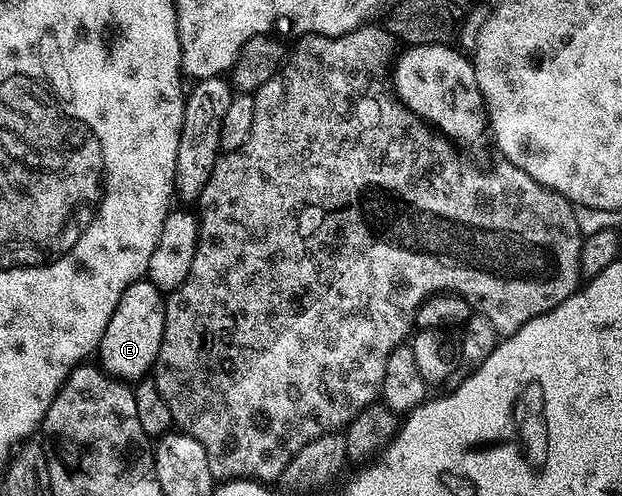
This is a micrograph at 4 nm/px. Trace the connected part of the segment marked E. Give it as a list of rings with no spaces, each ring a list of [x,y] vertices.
[[[142,279],[136,281],[135,283],[131,283],[131,287],[127,287],[127,291],[123,291],[121,293],[121,298],[119,299],[119,303],[115,307],[115,311],[111,315],[111,319],[107,323],[107,329],[103,331],[103,339],[101,340],[99,346],[99,364],[105,372],[112,374],[113,377],[118,379],[130,379],[129,377],[133,377],[132,379],[141,379],[146,376],[152,370],[153,364],[155,363],[155,359],[159,355],[159,343],[163,343],[163,327],[165,326],[165,297],[161,290],[159,290],[156,286],[152,284],[148,279]]]

